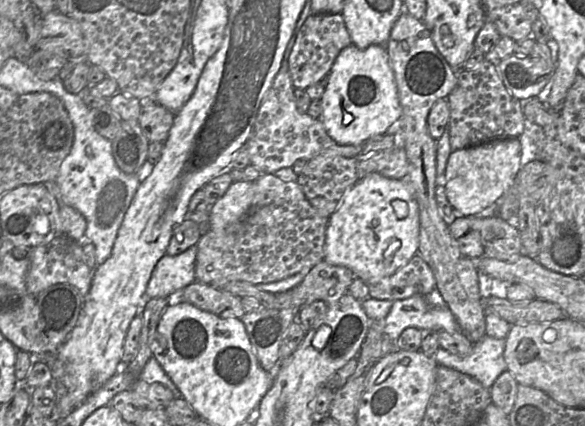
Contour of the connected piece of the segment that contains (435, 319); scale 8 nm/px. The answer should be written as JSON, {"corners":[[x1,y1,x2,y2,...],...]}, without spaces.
{"corners":[[422,294,393,301,390,312,384,320,383,335,390,339,398,339,408,327,431,332,462,331,447,305,434,306]]}

